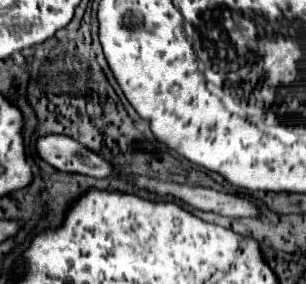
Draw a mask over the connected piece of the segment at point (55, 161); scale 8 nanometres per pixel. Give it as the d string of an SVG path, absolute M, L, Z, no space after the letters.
M43 135L35 143L37 153L43 161L53 165L59 171L73 171L91 177L109 177L111 167L99 155L83 147L65 135Z

